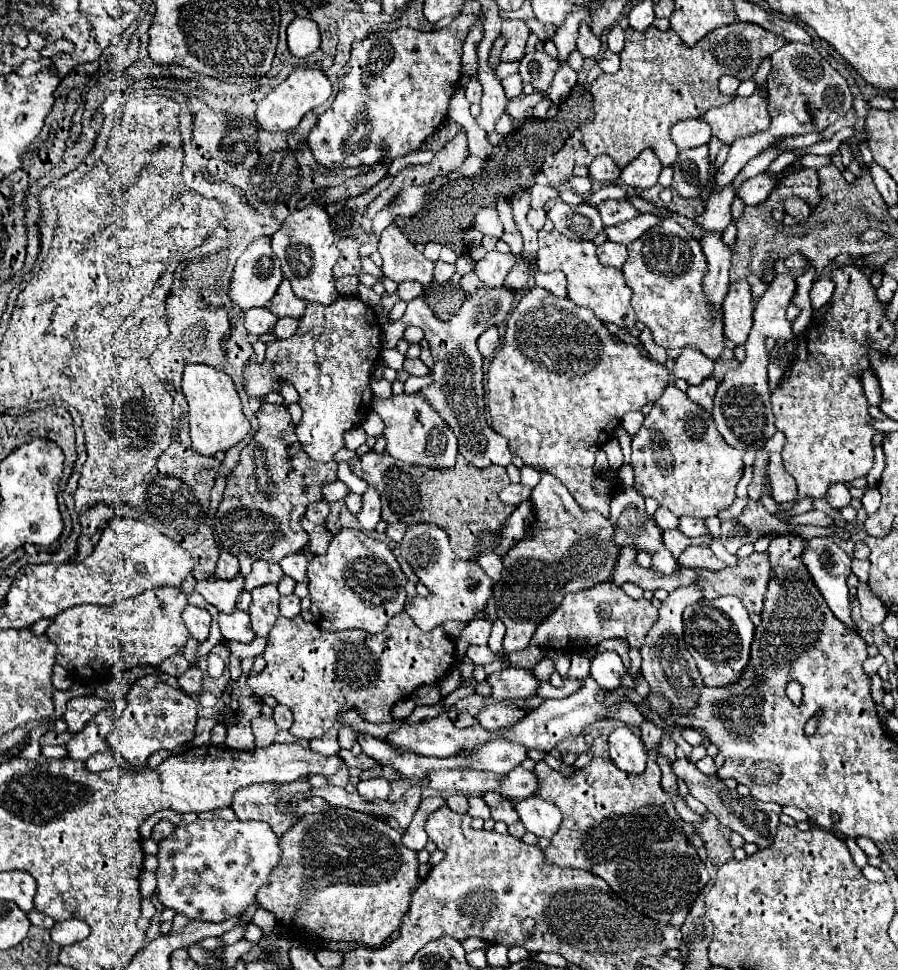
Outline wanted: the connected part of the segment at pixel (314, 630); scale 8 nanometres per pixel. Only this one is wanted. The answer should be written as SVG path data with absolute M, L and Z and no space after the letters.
M397 613L389 621L389 627L377 635L371 635L359 629L323 631L315 623L305 623L301 615L293 619L279 617L275 627L269 631L263 659L267 661L265 671L255 677L249 677L247 685L255 691L257 697L271 695L277 699L279 705L289 707L295 719L289 733L305 741L319 739L321 735L325 735L337 723L339 715L345 713L347 709L359 711L359 715L369 723L395 721L391 717L391 707L397 701L405 699L405 695L407 697L413 695L419 685L437 683L457 663L455 645L451 639L447 639L447 635L443 633L443 627L435 627L423 633L407 613Z

